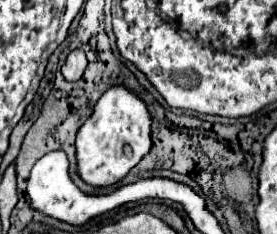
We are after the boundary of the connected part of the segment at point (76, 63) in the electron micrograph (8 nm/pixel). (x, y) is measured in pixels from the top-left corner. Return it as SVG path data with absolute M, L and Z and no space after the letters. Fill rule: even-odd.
M77 48L77 50L71 50L71 52L69 52L69 56L67 56L67 60L65 60L65 64L63 64L61 72L63 72L65 80L75 82L75 80L79 80L79 78L83 76L85 68L87 68L85 52L83 52L81 48Z

